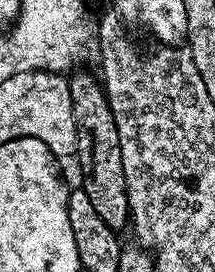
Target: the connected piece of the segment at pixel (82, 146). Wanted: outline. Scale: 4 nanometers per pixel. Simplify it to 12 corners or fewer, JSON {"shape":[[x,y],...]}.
{"shape":[[96,75],[69,81],[81,188],[116,232],[131,222],[121,136]]}

